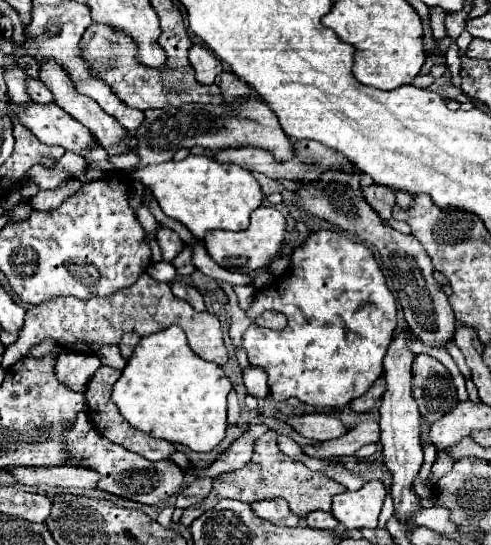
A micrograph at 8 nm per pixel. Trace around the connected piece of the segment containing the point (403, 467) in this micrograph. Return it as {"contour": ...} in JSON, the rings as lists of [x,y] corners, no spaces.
{"contour":[[[402,331],[390,343],[390,349],[384,357],[386,393],[382,395],[382,405],[380,405],[380,429],[382,429],[380,443],[384,447],[382,455],[384,455],[384,463],[386,463],[388,471],[394,477],[394,483],[392,483],[392,497],[394,497],[394,511],[396,511],[394,515],[400,519],[400,523],[404,523],[402,519],[406,515],[420,509],[418,495],[412,493],[410,485],[424,463],[424,453],[422,453],[422,445],[420,445],[420,413],[418,413],[418,405],[412,397],[412,387],[410,387],[412,385],[410,369],[412,369],[414,355],[408,351],[406,335],[408,333]]]}

